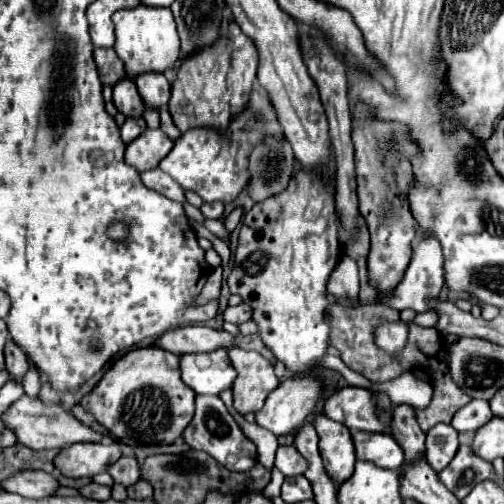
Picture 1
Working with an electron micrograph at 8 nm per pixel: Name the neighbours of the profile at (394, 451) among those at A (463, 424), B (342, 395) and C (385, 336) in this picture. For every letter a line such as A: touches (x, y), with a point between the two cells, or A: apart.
A: apart
B: touches (369, 432)
C: apart

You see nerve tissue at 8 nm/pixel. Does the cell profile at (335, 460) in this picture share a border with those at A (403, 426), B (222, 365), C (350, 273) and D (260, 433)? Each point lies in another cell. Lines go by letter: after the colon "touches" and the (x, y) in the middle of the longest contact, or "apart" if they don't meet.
A: apart
B: apart
C: apart
D: apart

